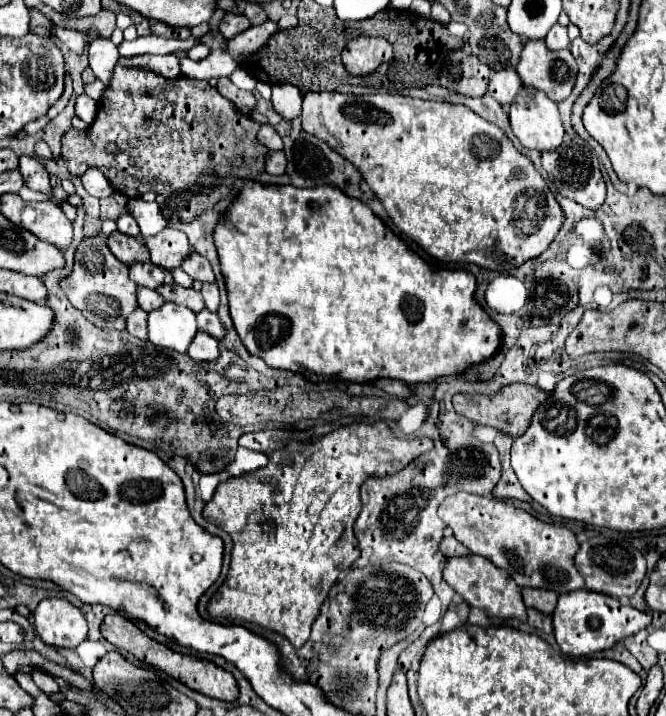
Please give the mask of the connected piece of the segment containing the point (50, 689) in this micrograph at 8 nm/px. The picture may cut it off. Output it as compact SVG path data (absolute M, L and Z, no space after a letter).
M32 669L32 679L34 683L44 691L44 693L56 693L58 691L58 683L54 681L52 675L46 675L42 669Z

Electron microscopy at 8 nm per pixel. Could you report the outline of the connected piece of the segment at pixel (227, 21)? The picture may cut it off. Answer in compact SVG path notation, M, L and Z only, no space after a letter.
M226 13L224 19L220 21L218 25L218 31L226 37L226 39L232 39L234 35L246 31L250 27L250 21L244 17L244 15L236 15L236 13Z

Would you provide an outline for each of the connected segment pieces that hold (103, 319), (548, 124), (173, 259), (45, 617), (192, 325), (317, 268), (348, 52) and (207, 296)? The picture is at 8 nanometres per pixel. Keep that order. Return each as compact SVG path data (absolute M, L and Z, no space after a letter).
M102 235L80 241L74 255L74 269L68 277L60 279L60 287L66 293L68 301L88 321L104 329L124 329L126 317L138 307L136 283L130 281L128 277L128 265L124 265L122 261L116 261L116 257L108 249L106 239Z
M522 87L510 105L510 127L528 149L550 151L562 143L564 127L558 107L542 91Z
M166 227L166 233L148 237L144 239L144 243L150 251L150 261L154 265L160 265L162 269L180 267L182 259L192 253L188 237L174 227Z
M42 599L32 613L38 637L58 649L74 649L88 637L88 625L78 607L68 599Z
M164 303L160 309L154 309L148 313L148 339L164 349L174 349L178 353L186 353L188 345L192 343L194 335L196 335L198 327L196 327L196 315L194 311L190 311L184 305L176 305L176 303Z
M260 183L246 185L238 193L238 197L232 201L228 215L230 215L228 225L216 227L214 241L216 241L216 249L220 257L222 275L226 281L230 317L232 317L234 329L238 331L238 337L244 341L244 347L252 355L264 359L268 367L302 373L310 381L344 379L344 381L356 381L356 383L370 383L374 379L386 377L386 379L400 379L408 385L416 385L416 383L430 383L442 375L462 373L468 365L476 365L480 361L490 359L500 347L500 327L478 305L474 297L476 279L472 273L462 269L432 267L430 263L422 261L392 231L390 231L390 237L386 237L388 227L372 213L368 205L364 205L362 201L356 201L354 197L348 197L346 193L340 193L340 189L332 189L330 185L320 185L316 189L300 189L292 185L276 187L276 185L260 185Z
M362 35L352 39L342 51L342 63L354 77L366 77L378 69L378 65L392 59L392 45L384 37Z
M208 283L208 285L202 285L202 295L204 295L204 303L206 303L206 309L216 313L218 309L218 303L220 303L220 297L218 297L218 287L216 283Z

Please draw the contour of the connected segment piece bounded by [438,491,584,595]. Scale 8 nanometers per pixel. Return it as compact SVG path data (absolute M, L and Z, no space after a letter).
M464 491L446 497L440 503L438 517L454 531L454 537L474 555L490 559L504 569L520 587L540 587L560 593L584 587L584 579L574 567L578 541L574 533L560 525L544 523L524 509L492 496L474 495Z

